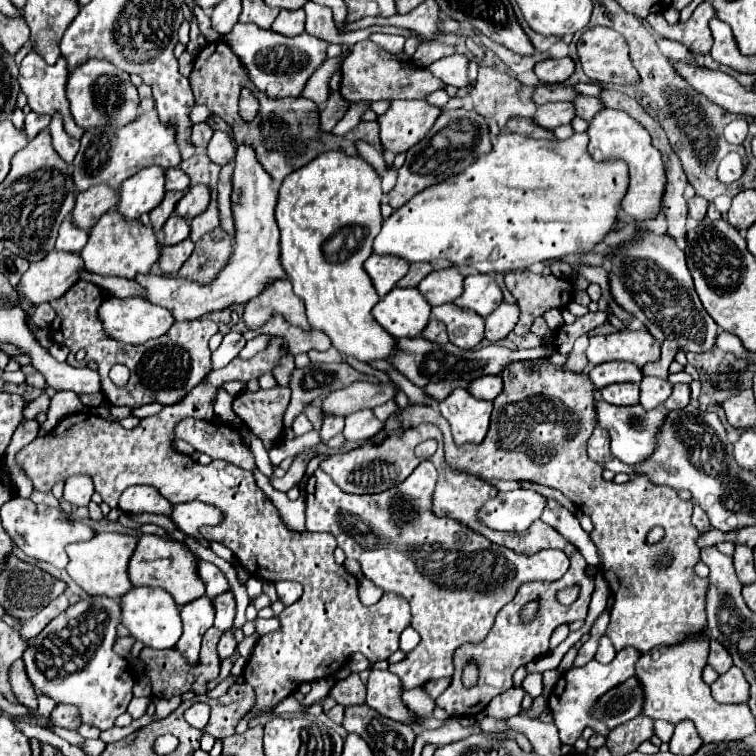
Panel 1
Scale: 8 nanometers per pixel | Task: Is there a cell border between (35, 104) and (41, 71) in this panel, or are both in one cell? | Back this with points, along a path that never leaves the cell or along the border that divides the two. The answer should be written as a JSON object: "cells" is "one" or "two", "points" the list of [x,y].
{"cells":"one","points":[[34,102]]}

